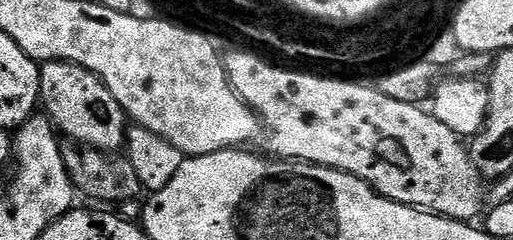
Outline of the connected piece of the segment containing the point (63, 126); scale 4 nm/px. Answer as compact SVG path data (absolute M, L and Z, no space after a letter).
M48 60L39 70L39 95L42 107L47 107L46 115L64 137L80 140L103 152L124 147L129 131L128 117L111 91L89 70L68 60Z

